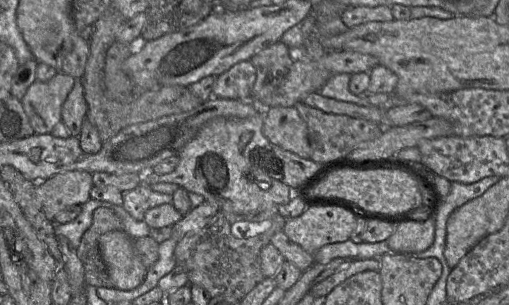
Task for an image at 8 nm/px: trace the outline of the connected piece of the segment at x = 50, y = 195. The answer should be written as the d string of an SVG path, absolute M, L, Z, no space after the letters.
M66 171L35 183L35 192L45 216L50 221L72 205L83 205L90 199L92 174L87 171Z

